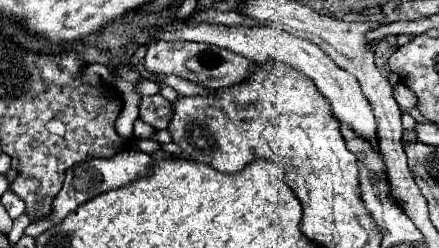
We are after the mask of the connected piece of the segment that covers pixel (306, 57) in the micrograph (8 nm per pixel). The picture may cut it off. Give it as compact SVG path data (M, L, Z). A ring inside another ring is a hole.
M177 24L177 26L165 26L159 30L153 30L153 38L157 40L189 40L189 42L205 42L205 44L215 44L227 50L233 50L253 62L263 62L263 60L277 60L277 62L285 62L289 66L293 66L295 70L301 70L303 74L307 74L315 86L321 90L321 94L331 102L333 114L339 122L351 126L351 130L365 138L369 142L369 146L379 154L379 138L377 138L377 120L373 114L373 108L369 104L369 100L365 98L359 80L347 72L345 68L337 66L329 54L325 54L319 46L315 46L309 40L297 38L285 30L277 30L277 28L269 28L269 26L259 26L259 28L247 28L247 26L213 26L213 24L199 24L199 26L185 26L185 24Z

